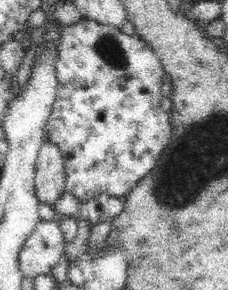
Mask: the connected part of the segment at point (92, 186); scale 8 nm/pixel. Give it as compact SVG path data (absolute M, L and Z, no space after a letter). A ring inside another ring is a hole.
M80 19L76 24L64 25L60 24L60 42L56 46L58 52L56 52L56 80L58 81L58 89L56 101L52 106L52 112L50 118L48 118L48 124L46 124L46 136L44 141L52 141L56 143L56 146L60 147L62 155L64 155L64 169L66 169L66 191L72 195L76 195L78 199L86 202L92 198L96 198L98 195L110 195L113 197L124 197L128 194L144 176L149 173L162 151L167 148L167 144L172 136L172 123L170 122L170 113L165 112L160 106L163 96L162 90L162 76L164 76L165 70L163 69L158 55L154 53L154 49L136 34L134 36L123 33L116 27L110 27L110 25L102 25L96 21L88 19Z

